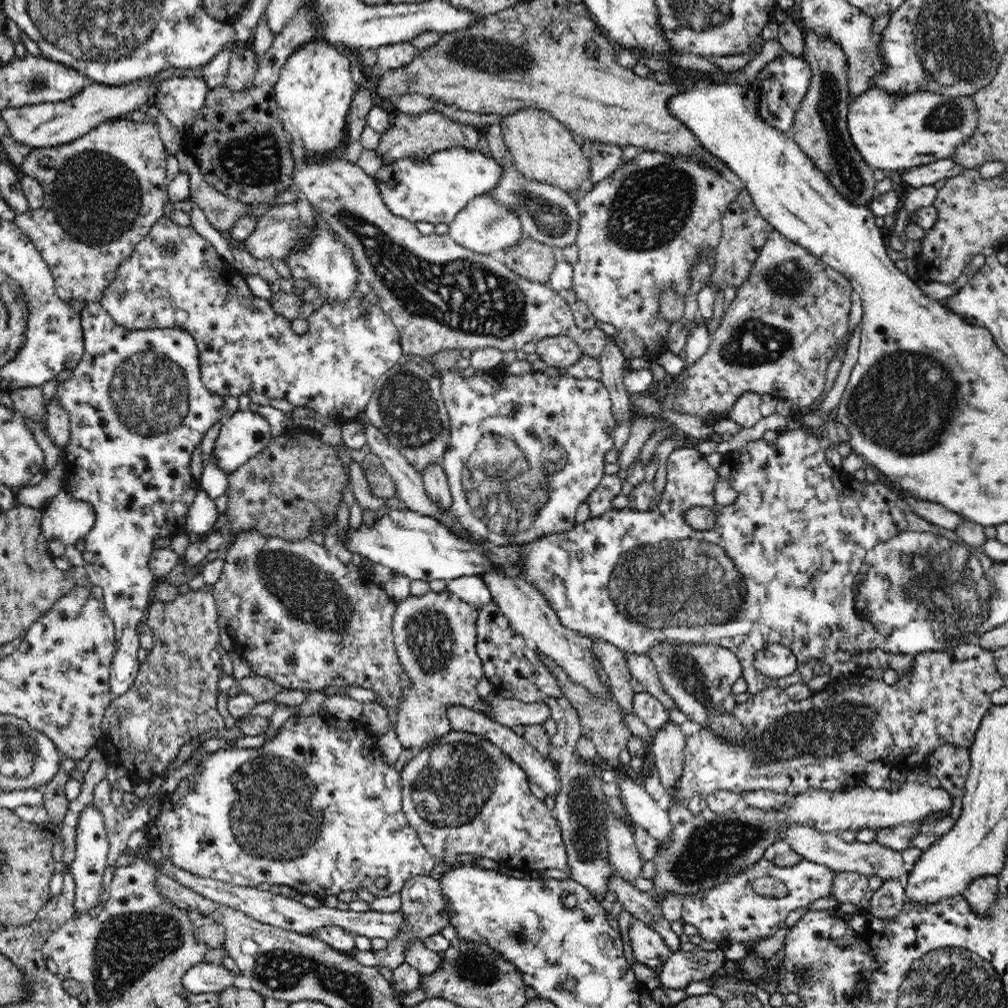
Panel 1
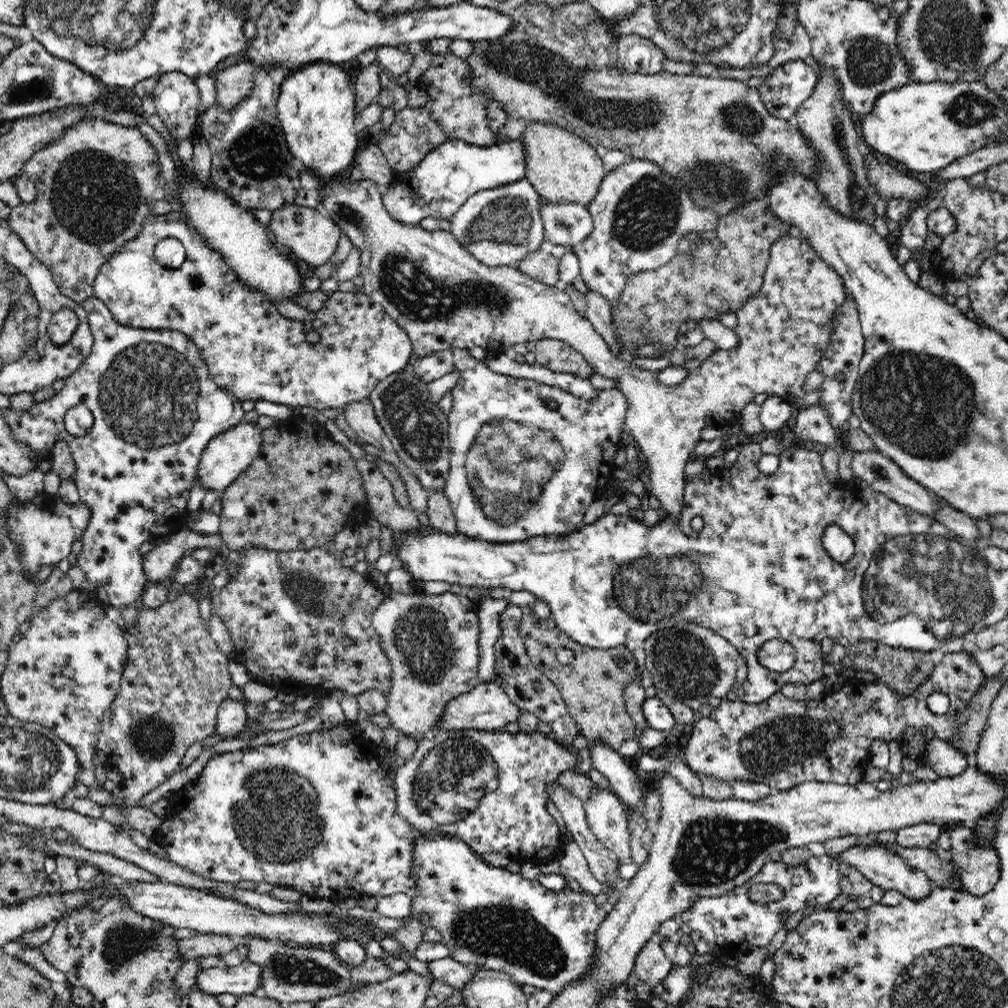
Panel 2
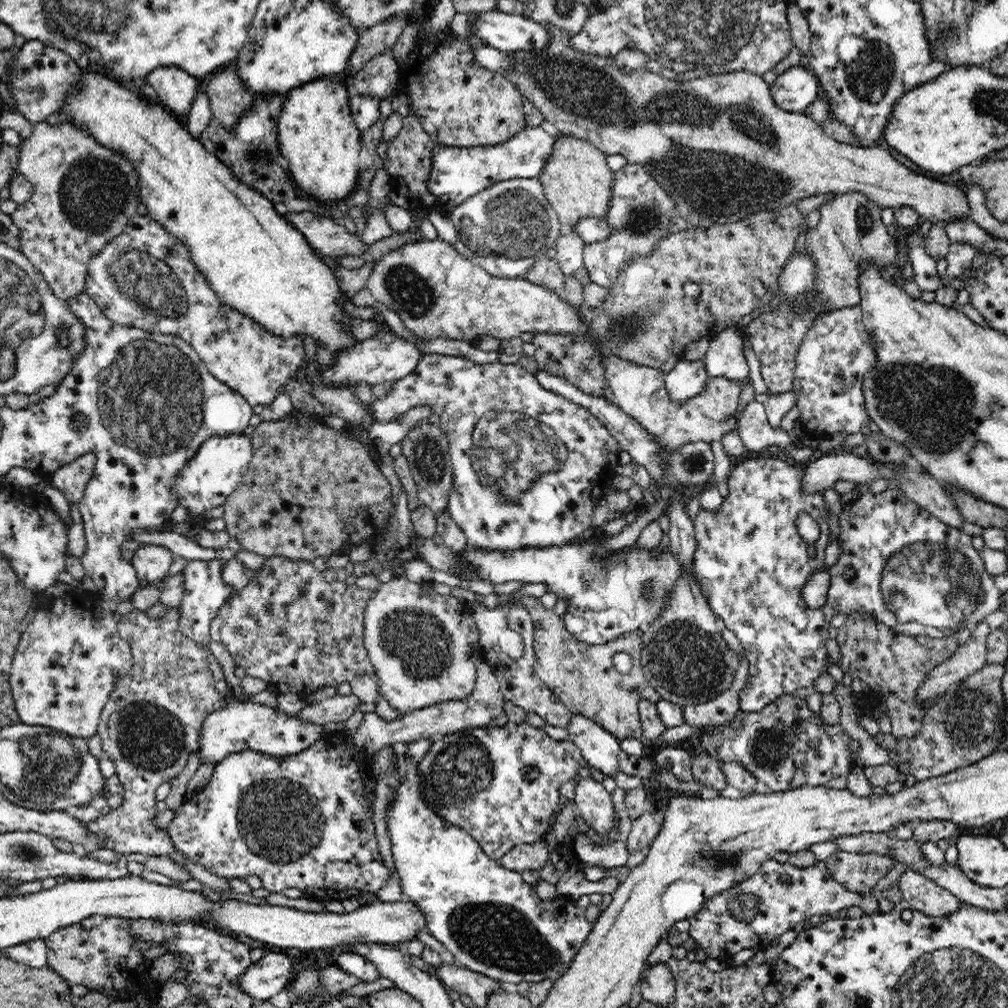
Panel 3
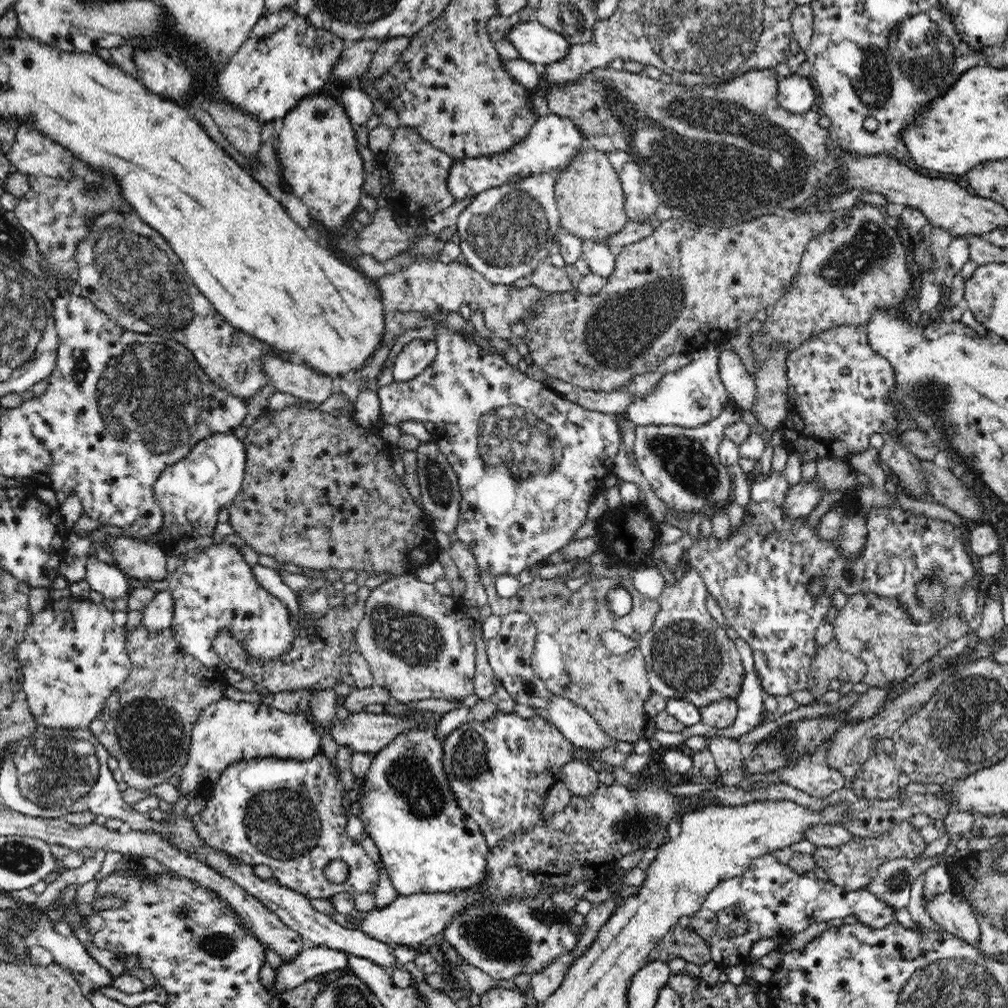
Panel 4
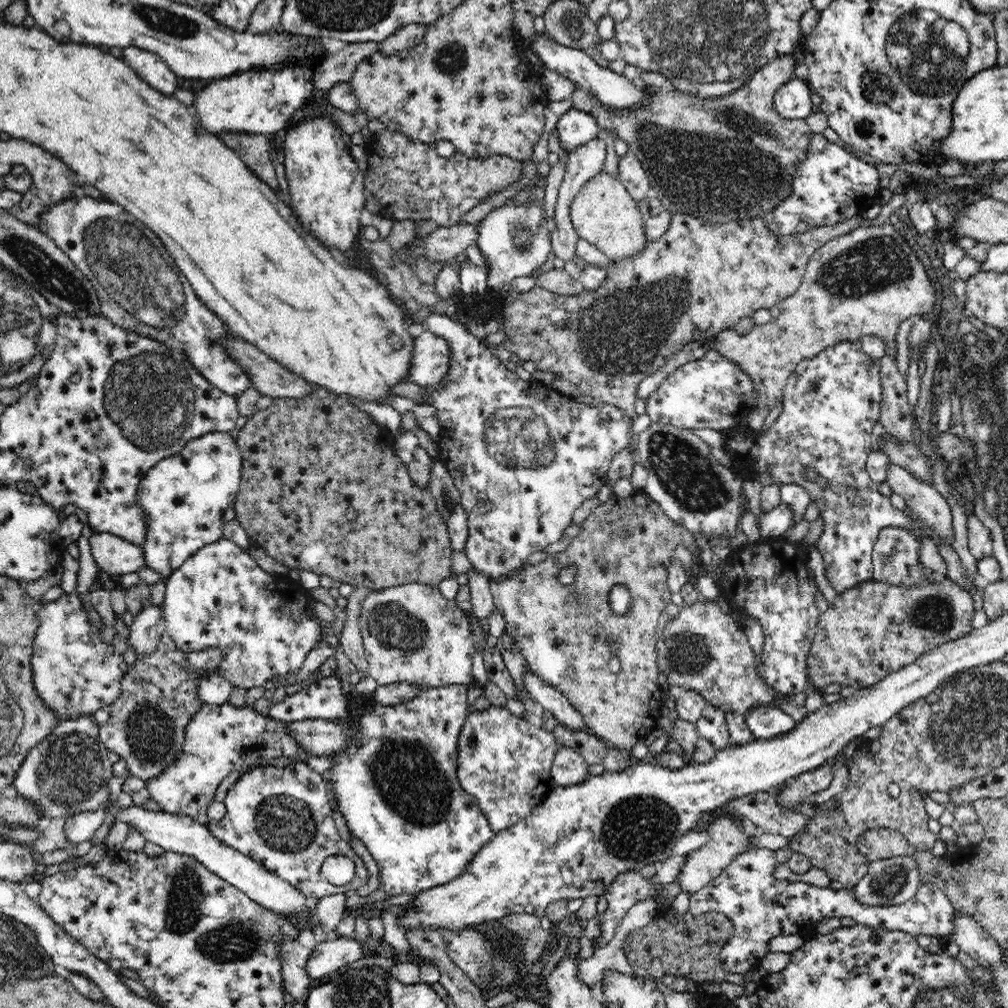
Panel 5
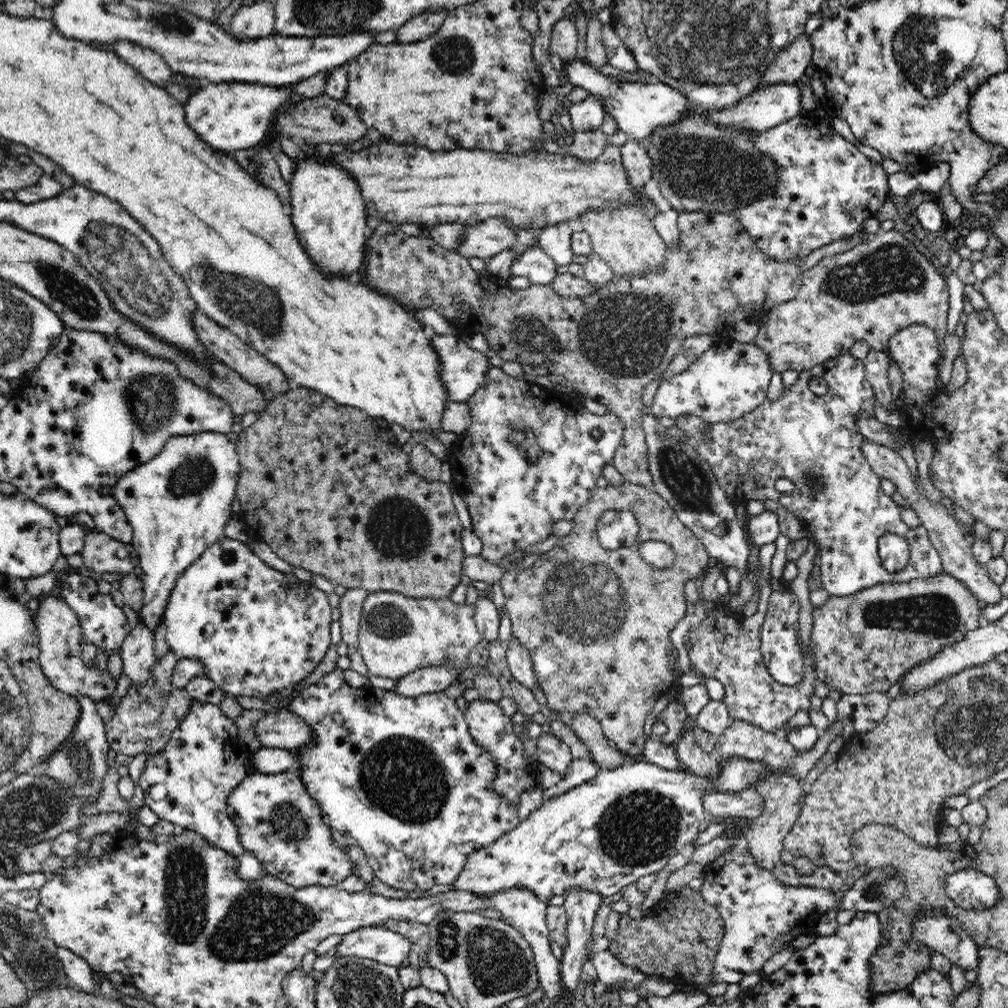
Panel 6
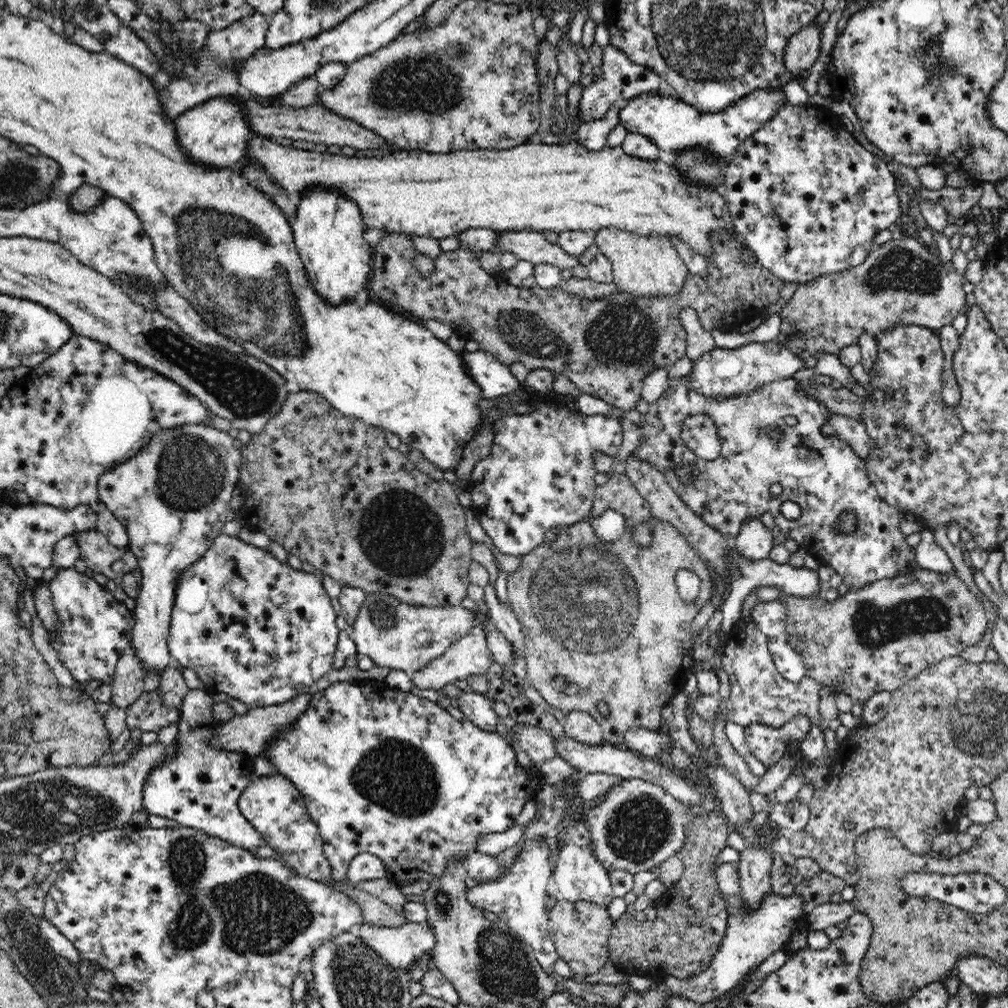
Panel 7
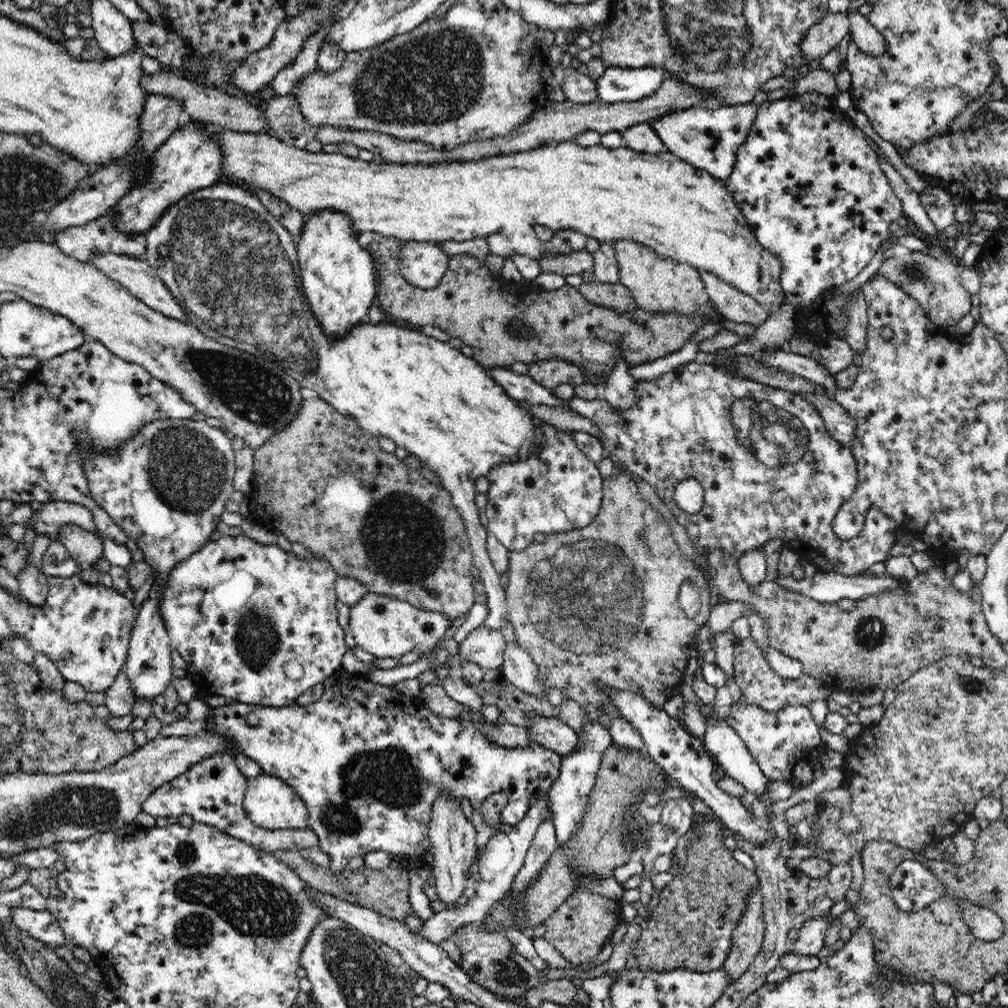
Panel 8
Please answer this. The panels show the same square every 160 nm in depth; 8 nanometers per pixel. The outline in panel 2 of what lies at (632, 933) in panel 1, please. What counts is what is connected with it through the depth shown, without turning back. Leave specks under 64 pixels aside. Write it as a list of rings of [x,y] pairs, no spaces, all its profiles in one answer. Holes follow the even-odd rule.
[[[655,938],[643,946],[635,960],[635,972],[638,980],[650,983],[652,986],[660,984],[672,968],[672,961]]]

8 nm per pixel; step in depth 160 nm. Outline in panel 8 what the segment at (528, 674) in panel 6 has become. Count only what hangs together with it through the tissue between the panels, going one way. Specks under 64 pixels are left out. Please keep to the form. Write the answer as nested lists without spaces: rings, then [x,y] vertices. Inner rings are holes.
[[[232,183],[212,184],[204,190],[196,190],[195,193],[190,193],[190,196],[184,197],[176,204],[172,205],[166,213],[160,218],[160,222],[150,232],[144,234],[146,237],[146,261],[152,268],[156,269],[158,276],[164,281],[172,296],[176,297],[180,308],[184,309],[184,314],[189,319],[190,323],[198,327],[206,336],[218,341],[221,345],[242,348],[244,352],[250,353],[256,357],[271,359],[273,362],[280,364],[284,372],[287,372],[292,378],[295,378],[301,387],[310,388],[314,392],[318,392],[319,396],[326,402],[330,403],[340,414],[353,417],[357,425],[366,430],[369,434],[375,436],[390,438],[396,443],[396,446],[405,448],[410,454],[415,454],[420,458],[421,462],[426,464],[441,478],[441,484],[452,497],[452,504],[456,507],[462,521],[465,522],[465,531],[470,538],[471,550],[473,553],[473,565],[477,574],[481,576],[481,581],[484,584],[484,593],[488,597],[486,600],[488,613],[482,625],[491,629],[504,628],[504,624],[508,624],[509,612],[506,606],[505,590],[500,582],[500,575],[495,571],[492,565],[492,560],[488,555],[488,533],[485,528],[482,528],[480,518],[478,516],[477,504],[474,504],[477,493],[474,492],[474,482],[480,476],[486,476],[490,469],[501,462],[516,462],[517,460],[527,459],[534,452],[534,426],[532,426],[532,416],[516,406],[506,394],[504,389],[487,373],[486,369],[478,364],[478,361],[473,357],[467,357],[460,351],[450,347],[449,343],[442,342],[434,337],[426,336],[418,329],[399,327],[396,324],[371,324],[364,322],[356,329],[352,330],[348,336],[331,340],[325,338],[321,334],[318,323],[312,314],[312,309],[309,308],[308,301],[305,300],[304,289],[302,289],[302,281],[300,281],[300,265],[297,257],[297,240],[293,238],[292,233],[268,212],[268,209],[260,202],[257,196],[252,195],[248,190],[240,186],[235,186]],[[186,210],[186,216],[180,216],[178,212]],[[180,216],[180,218],[178,218]],[[178,220],[178,222],[176,222]],[[178,228],[178,236],[174,234],[174,230]],[[270,239],[270,240],[269,240]],[[266,254],[266,256],[264,256]],[[272,254],[272,256],[268,256]],[[274,254],[282,254],[282,256],[274,256]],[[278,270],[278,272],[276,272]]]

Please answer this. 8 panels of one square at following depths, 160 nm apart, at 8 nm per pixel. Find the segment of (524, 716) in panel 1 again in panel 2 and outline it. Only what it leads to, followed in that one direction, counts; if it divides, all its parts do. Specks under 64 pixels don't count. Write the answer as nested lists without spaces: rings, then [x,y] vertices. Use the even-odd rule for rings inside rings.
[[[494,681],[479,682],[470,692],[453,698],[446,704],[444,714],[436,726],[438,730],[448,729],[480,729],[486,731],[503,730],[510,722],[517,722],[520,718],[521,708],[514,704],[505,690],[500,688]]]

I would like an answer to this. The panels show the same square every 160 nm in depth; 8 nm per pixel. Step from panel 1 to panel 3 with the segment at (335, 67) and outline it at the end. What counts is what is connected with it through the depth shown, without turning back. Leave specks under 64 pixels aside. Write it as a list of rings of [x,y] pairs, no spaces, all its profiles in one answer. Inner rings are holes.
[[[333,77],[320,78],[319,81],[293,88],[286,94],[284,108],[277,124],[279,149],[287,161],[290,177],[294,178],[294,182],[304,194],[316,198],[322,204],[346,200],[351,196],[350,192],[354,192],[354,188],[359,185],[358,153],[362,147],[361,130],[351,116],[350,94],[351,90],[344,88]]]

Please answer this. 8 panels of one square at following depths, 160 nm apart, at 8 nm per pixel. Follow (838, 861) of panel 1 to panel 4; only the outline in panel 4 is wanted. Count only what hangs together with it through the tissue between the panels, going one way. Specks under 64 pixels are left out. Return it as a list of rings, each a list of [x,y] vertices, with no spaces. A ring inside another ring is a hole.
[[[950,888],[934,895],[925,904],[925,911],[942,929],[972,945],[979,944],[980,927],[973,907],[963,895],[953,893]]]

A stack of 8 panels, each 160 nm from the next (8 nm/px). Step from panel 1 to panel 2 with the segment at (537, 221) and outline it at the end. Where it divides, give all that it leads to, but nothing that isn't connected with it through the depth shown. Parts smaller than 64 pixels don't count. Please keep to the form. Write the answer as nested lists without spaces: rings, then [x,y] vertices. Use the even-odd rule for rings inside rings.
[[[541,200],[539,208],[544,225],[544,240],[570,248],[580,244],[593,229],[587,207],[578,204],[548,204]]]

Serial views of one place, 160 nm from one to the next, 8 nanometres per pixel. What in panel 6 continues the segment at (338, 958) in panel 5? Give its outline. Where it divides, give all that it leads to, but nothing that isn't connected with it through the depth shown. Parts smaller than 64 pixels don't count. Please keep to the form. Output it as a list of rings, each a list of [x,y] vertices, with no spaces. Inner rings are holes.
[[[368,926],[343,935],[333,950],[343,954],[355,954],[356,958],[382,962],[397,969],[406,966],[411,942],[406,936],[390,930],[388,926]]]

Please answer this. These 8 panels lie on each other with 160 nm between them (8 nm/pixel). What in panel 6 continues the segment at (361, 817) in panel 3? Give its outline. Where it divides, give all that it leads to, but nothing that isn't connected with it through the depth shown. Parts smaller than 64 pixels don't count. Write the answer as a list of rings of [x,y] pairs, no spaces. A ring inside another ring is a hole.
[[[297,770],[278,774],[251,771],[232,790],[228,798],[227,813],[238,826],[240,839],[246,852],[251,852],[267,870],[292,886],[302,887],[315,883],[339,886],[352,874],[352,863],[344,850],[332,844],[328,824],[320,816],[317,802],[306,793]]]

